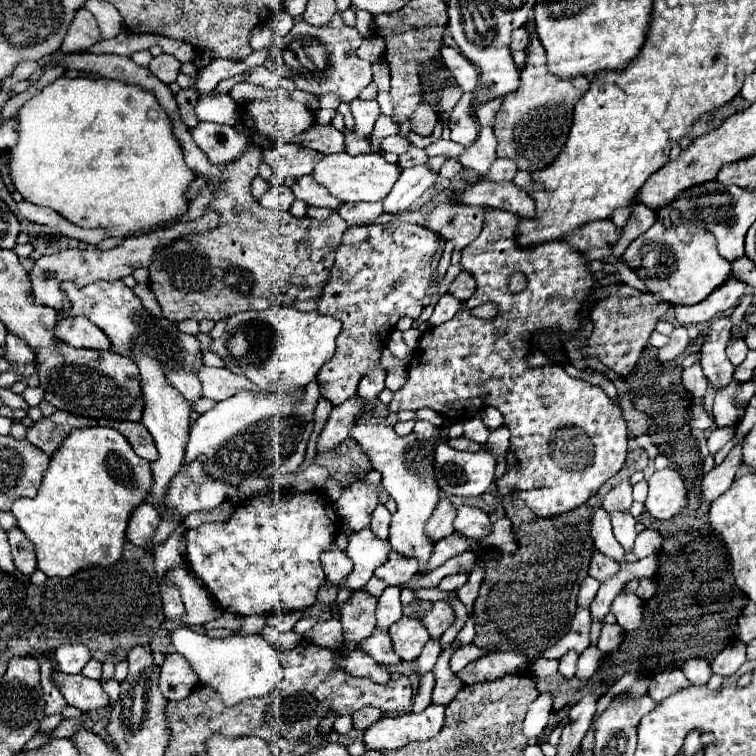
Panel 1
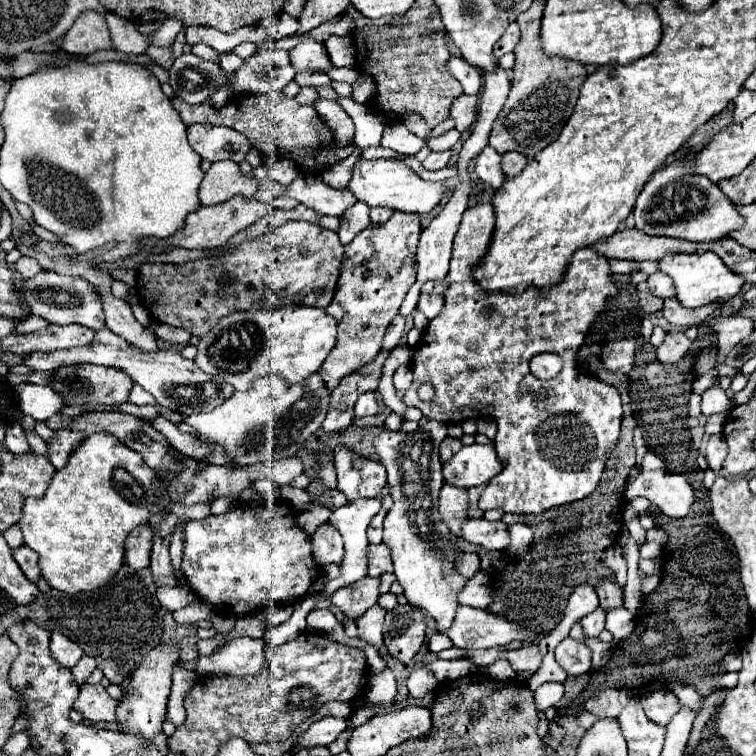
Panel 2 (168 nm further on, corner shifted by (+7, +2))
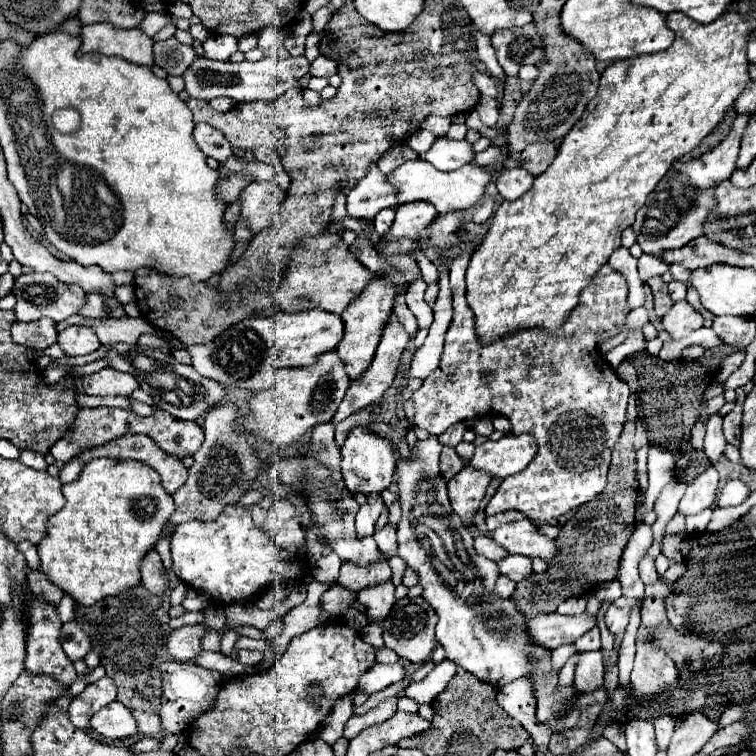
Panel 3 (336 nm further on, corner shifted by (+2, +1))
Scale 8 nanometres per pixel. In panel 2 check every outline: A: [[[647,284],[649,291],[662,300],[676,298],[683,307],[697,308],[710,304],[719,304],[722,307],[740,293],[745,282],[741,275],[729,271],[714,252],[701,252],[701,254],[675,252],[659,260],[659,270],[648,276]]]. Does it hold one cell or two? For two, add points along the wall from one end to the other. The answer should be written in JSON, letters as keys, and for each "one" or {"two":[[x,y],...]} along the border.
{"A":{"two":[[659,269],[673,282],[675,297]]}}

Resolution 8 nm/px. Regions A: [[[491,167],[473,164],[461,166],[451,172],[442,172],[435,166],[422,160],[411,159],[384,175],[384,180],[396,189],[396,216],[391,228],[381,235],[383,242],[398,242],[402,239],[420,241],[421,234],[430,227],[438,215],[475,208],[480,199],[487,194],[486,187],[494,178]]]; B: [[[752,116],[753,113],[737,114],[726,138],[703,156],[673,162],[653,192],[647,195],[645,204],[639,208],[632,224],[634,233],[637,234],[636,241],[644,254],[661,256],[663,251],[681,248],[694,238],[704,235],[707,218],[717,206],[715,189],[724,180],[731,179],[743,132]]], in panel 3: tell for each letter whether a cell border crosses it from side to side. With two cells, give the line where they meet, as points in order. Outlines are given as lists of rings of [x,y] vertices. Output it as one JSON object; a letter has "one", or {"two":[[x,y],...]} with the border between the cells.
{"A":{"two":[[397,204],[421,200],[428,202],[438,214]]},"B":"one"}

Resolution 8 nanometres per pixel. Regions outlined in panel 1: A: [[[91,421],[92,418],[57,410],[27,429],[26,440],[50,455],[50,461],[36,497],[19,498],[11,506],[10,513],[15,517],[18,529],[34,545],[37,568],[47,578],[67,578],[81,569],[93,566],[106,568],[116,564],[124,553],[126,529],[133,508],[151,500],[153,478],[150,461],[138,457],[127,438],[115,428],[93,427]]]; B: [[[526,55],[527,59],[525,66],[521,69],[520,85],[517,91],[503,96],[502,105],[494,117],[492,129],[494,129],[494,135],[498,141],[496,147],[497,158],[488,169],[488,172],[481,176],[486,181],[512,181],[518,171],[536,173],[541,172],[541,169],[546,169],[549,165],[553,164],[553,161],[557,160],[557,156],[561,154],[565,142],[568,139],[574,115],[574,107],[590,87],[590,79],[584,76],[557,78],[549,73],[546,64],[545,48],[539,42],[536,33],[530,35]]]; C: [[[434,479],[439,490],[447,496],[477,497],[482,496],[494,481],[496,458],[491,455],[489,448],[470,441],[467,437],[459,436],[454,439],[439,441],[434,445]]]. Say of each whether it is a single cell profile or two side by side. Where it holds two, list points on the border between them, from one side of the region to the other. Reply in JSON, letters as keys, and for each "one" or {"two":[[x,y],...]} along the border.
{"A":{"two":[[91,426],[74,428],[64,437],[51,456]]},"B":{"two":[[497,158],[500,156],[511,159],[518,170]]},"C":{"two":[[447,440],[446,442],[450,446],[459,450],[477,451],[484,448]]}}

